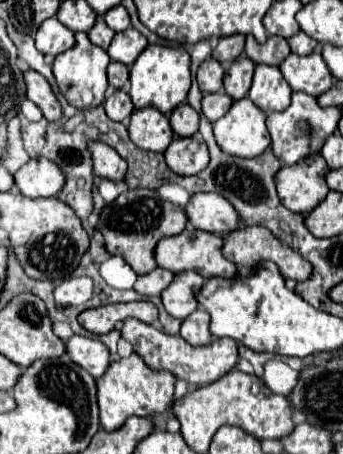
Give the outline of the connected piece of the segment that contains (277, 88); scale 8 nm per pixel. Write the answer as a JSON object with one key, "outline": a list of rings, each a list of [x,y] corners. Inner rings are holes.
{"outline":[[[258,64],[252,80],[252,88],[248,92],[248,98],[264,112],[284,110],[290,104],[292,88],[284,80],[280,68]]]}

